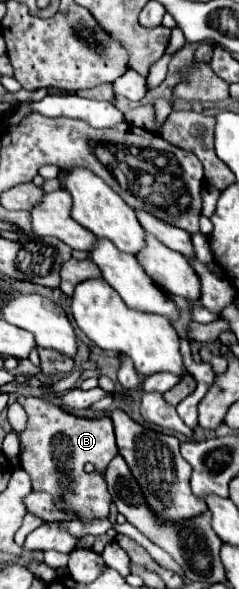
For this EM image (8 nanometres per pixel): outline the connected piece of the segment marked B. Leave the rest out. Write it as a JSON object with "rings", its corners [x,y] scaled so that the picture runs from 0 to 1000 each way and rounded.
{"rings":[[[75,674],[84,688],[117,701],[109,732],[84,735],[84,789],[117,800],[142,834],[192,834],[226,844],[251,864],[293,861],[343,885],[393,878],[452,878],[460,837],[427,803],[360,803],[351,789],[393,786],[418,800],[494,769],[477,749],[469,711],[452,705],[418,711],[318,708],[184,674]]]}

